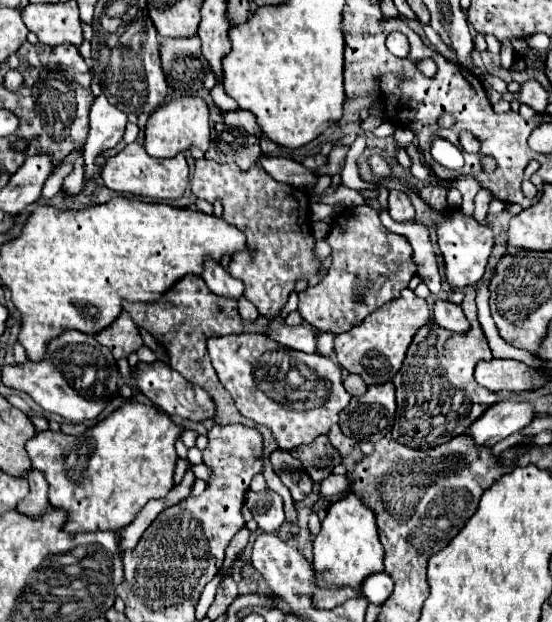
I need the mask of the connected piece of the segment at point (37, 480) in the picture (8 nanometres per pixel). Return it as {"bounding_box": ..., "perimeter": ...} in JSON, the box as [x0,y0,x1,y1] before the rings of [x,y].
{"bounding_box":[16,468,52,516],"perimeter":[[[32,468],[32,470],[28,470],[26,480],[30,484],[30,494],[16,506],[16,510],[22,512],[22,514],[28,514],[28,516],[42,516],[42,514],[46,514],[46,508],[52,508],[50,502],[48,502],[46,478],[42,476],[42,472]]]}

